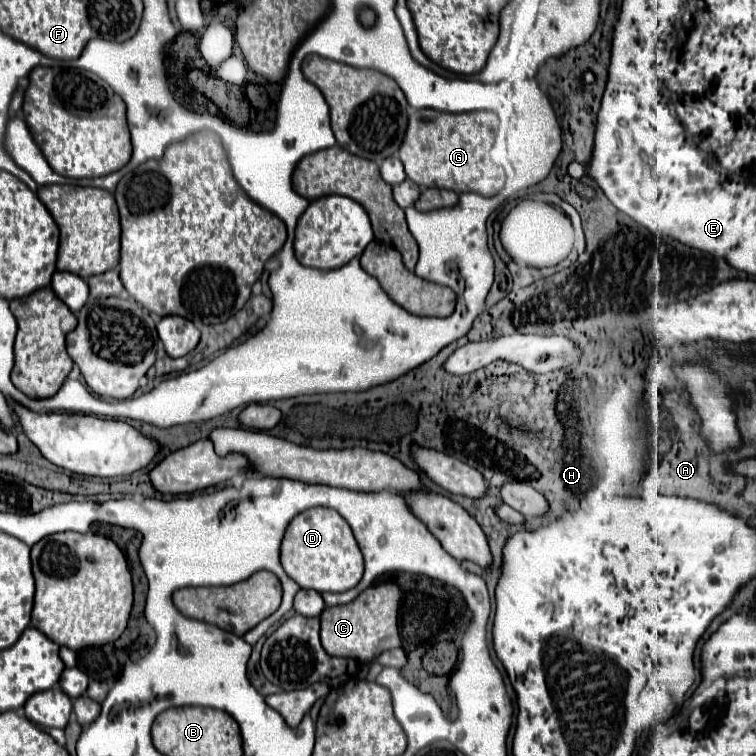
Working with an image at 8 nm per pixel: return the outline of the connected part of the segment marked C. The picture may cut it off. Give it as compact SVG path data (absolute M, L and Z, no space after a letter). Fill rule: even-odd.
M382 583L376 587L368 587L360 597L356 597L350 605L326 607L320 615L322 621L322 647L332 657L358 659L362 663L374 661L380 653L396 649L402 645L398 633L398 609L400 609L402 591L396 583Z

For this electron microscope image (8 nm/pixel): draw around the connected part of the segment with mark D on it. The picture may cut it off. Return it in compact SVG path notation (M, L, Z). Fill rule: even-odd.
M328 507L302 511L292 519L282 541L282 567L302 589L342 593L356 587L364 575L364 557L346 519Z

